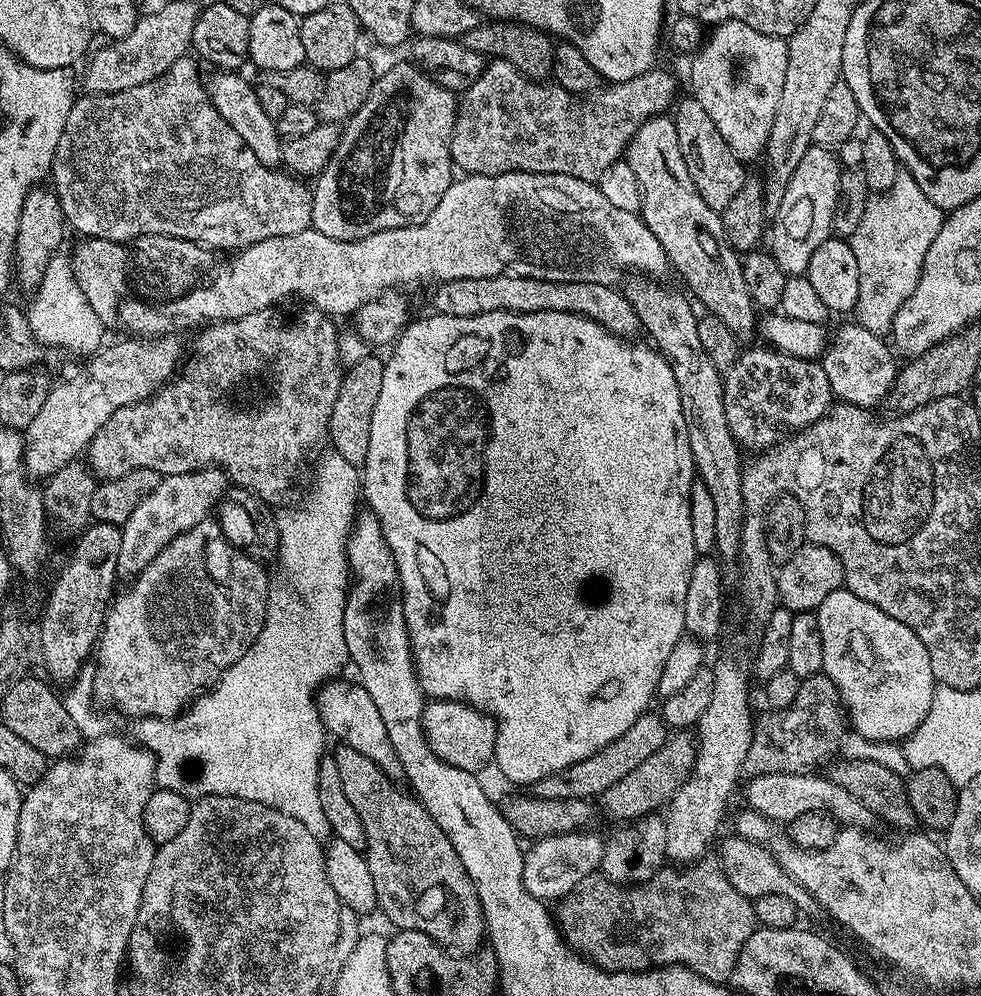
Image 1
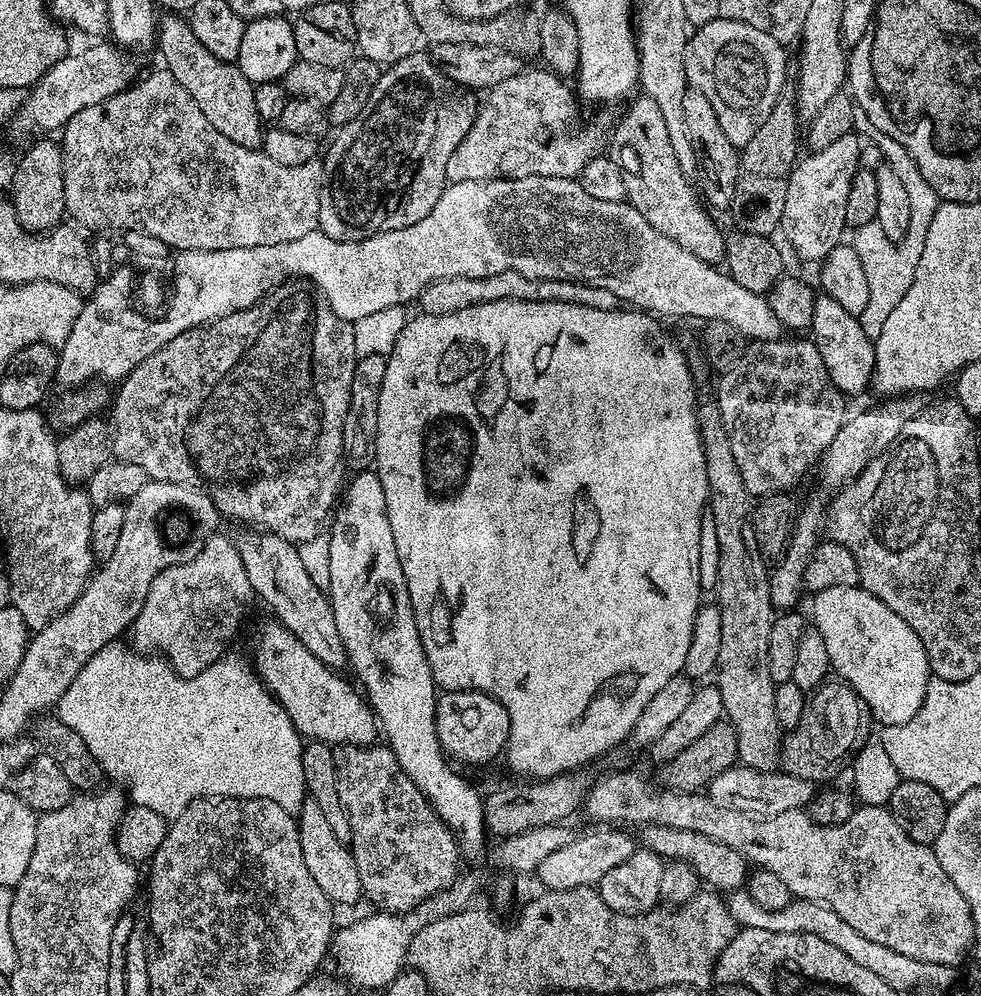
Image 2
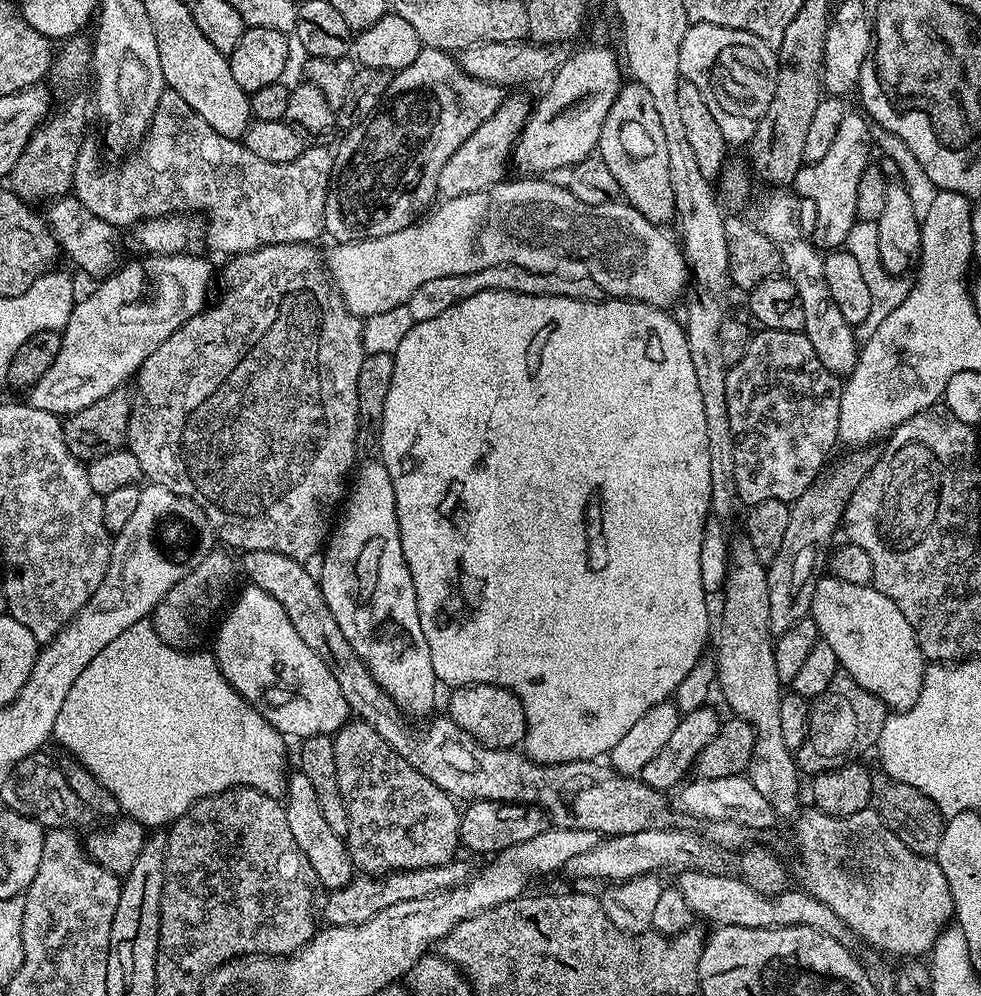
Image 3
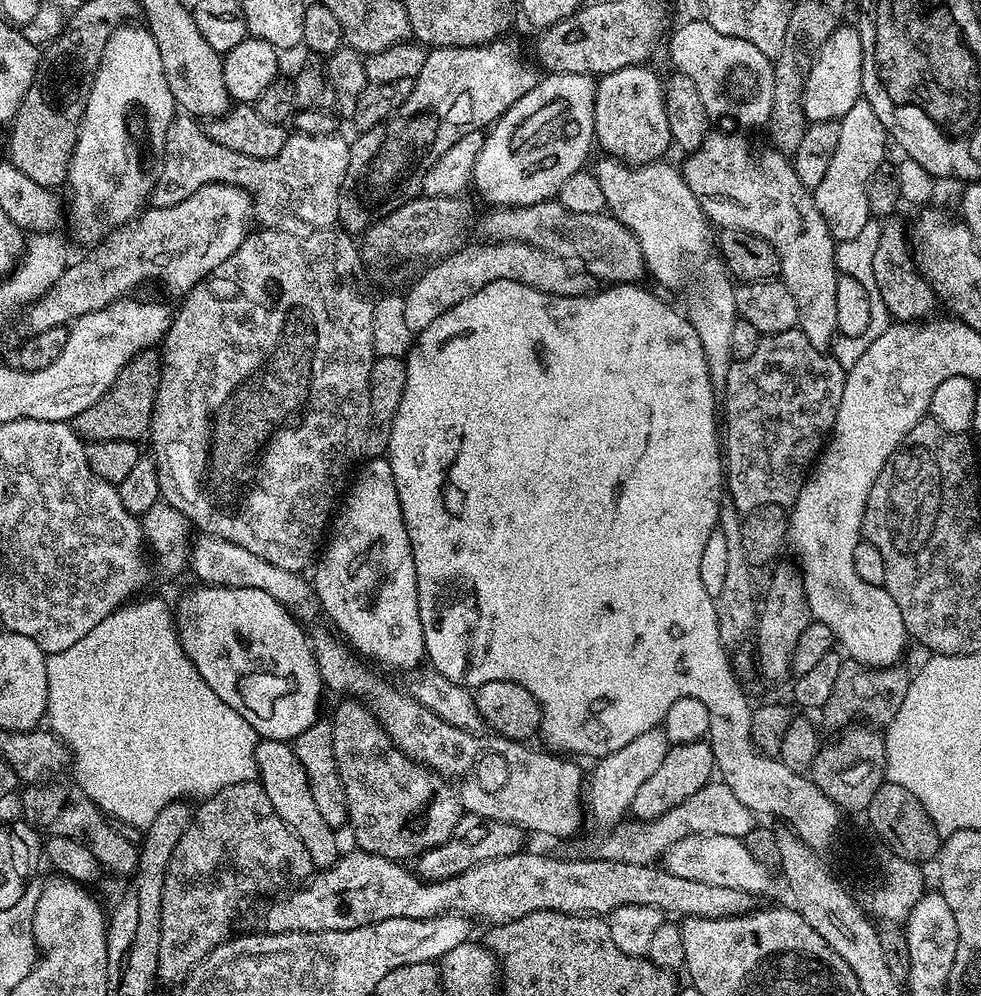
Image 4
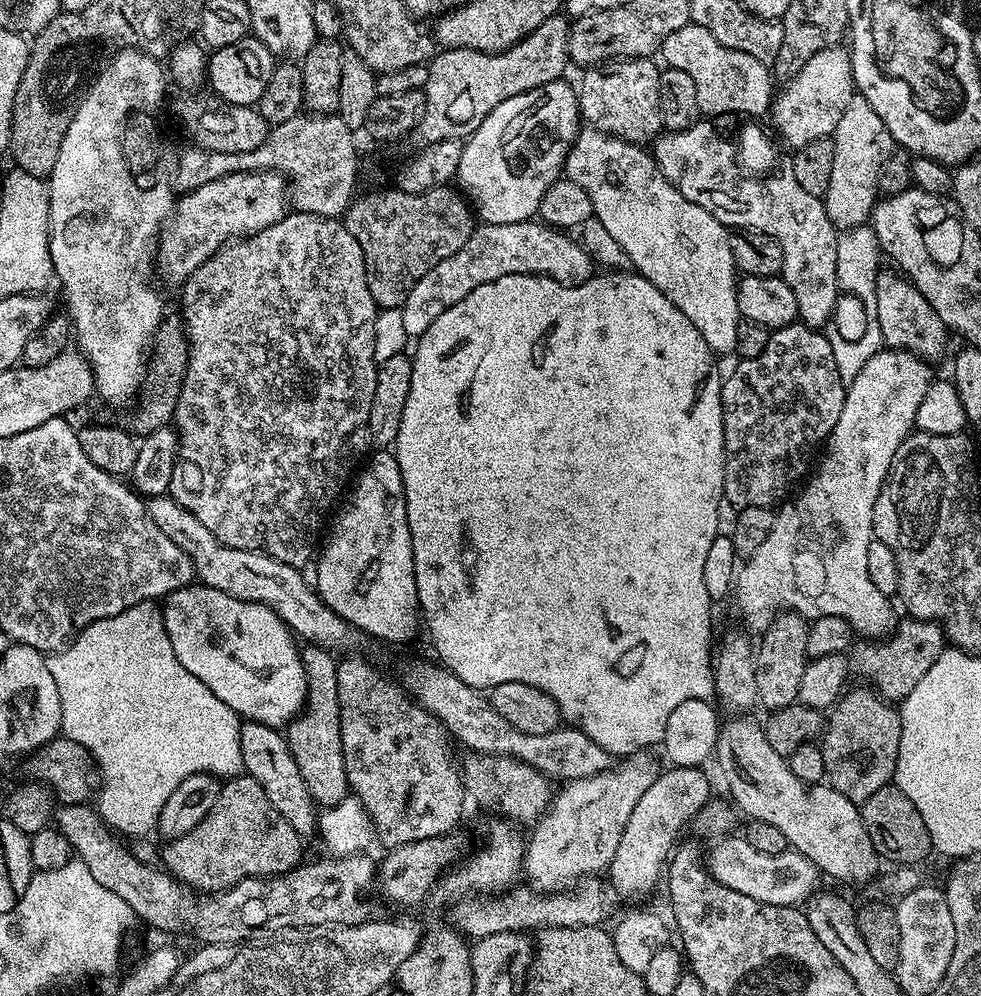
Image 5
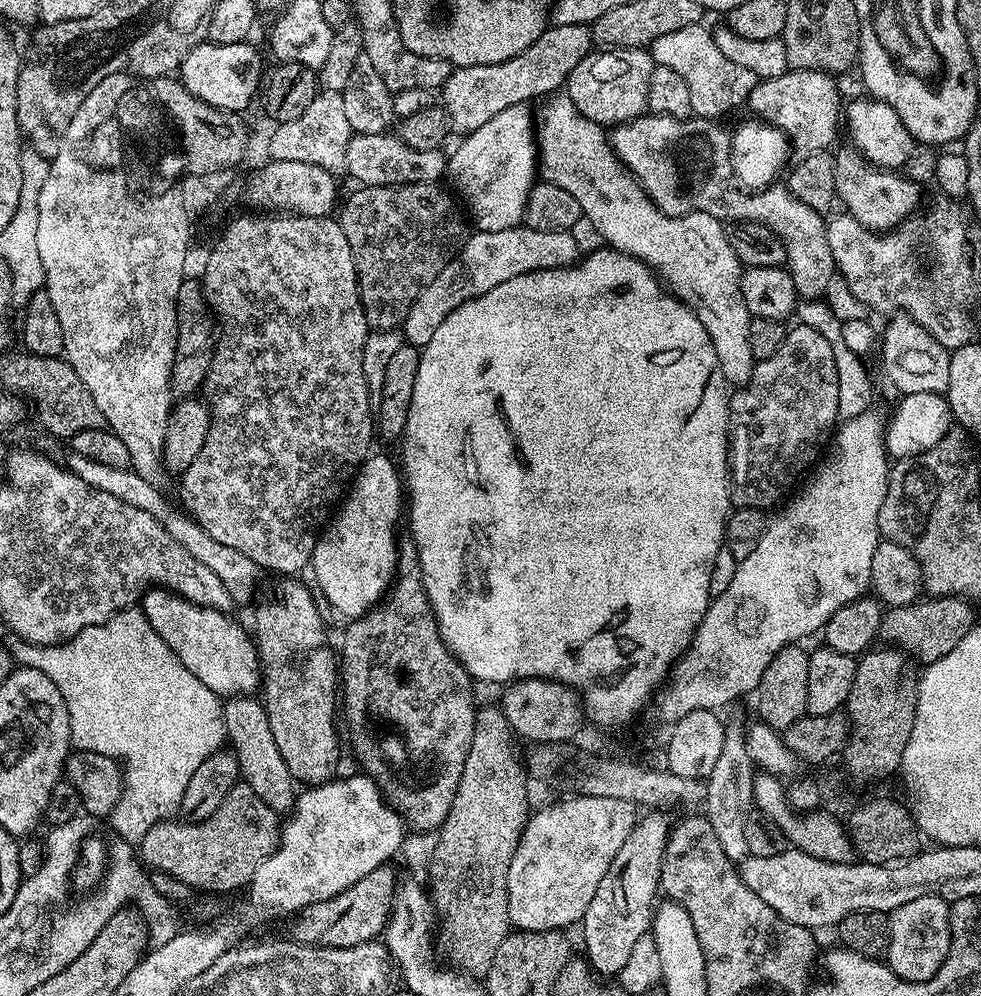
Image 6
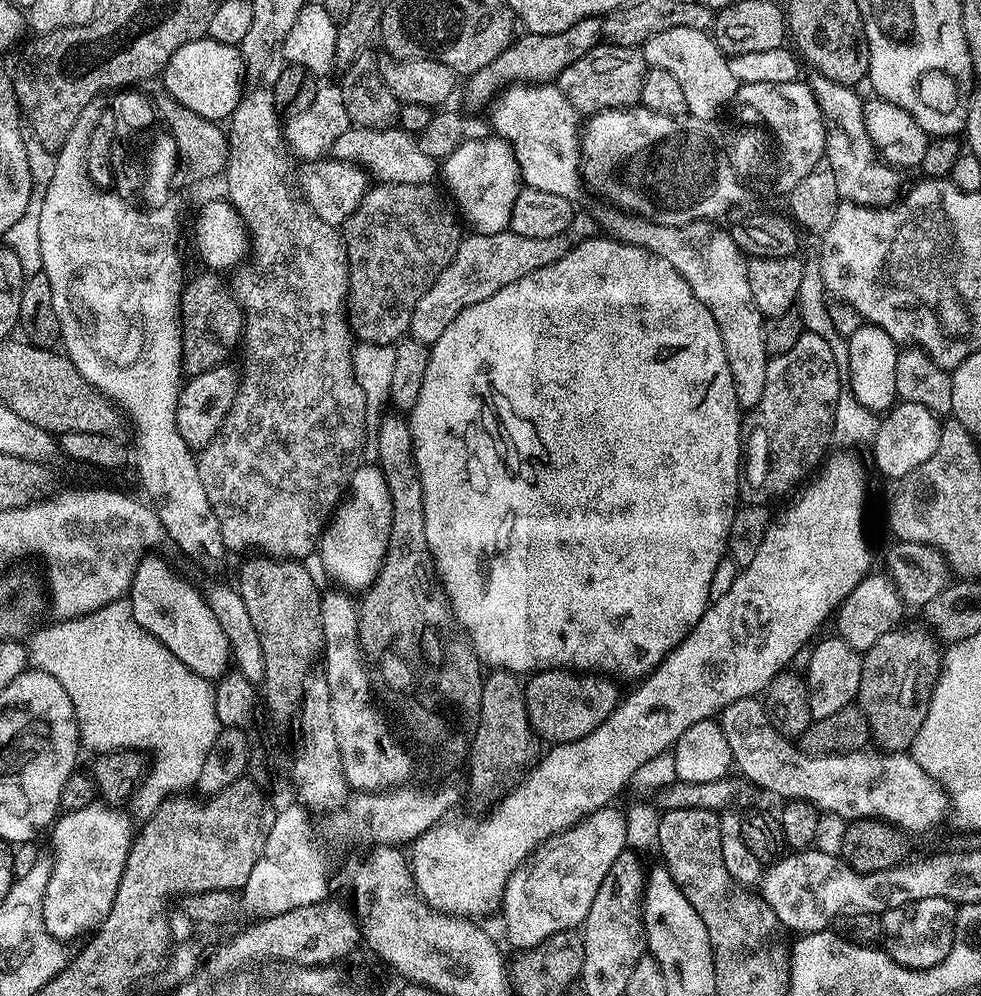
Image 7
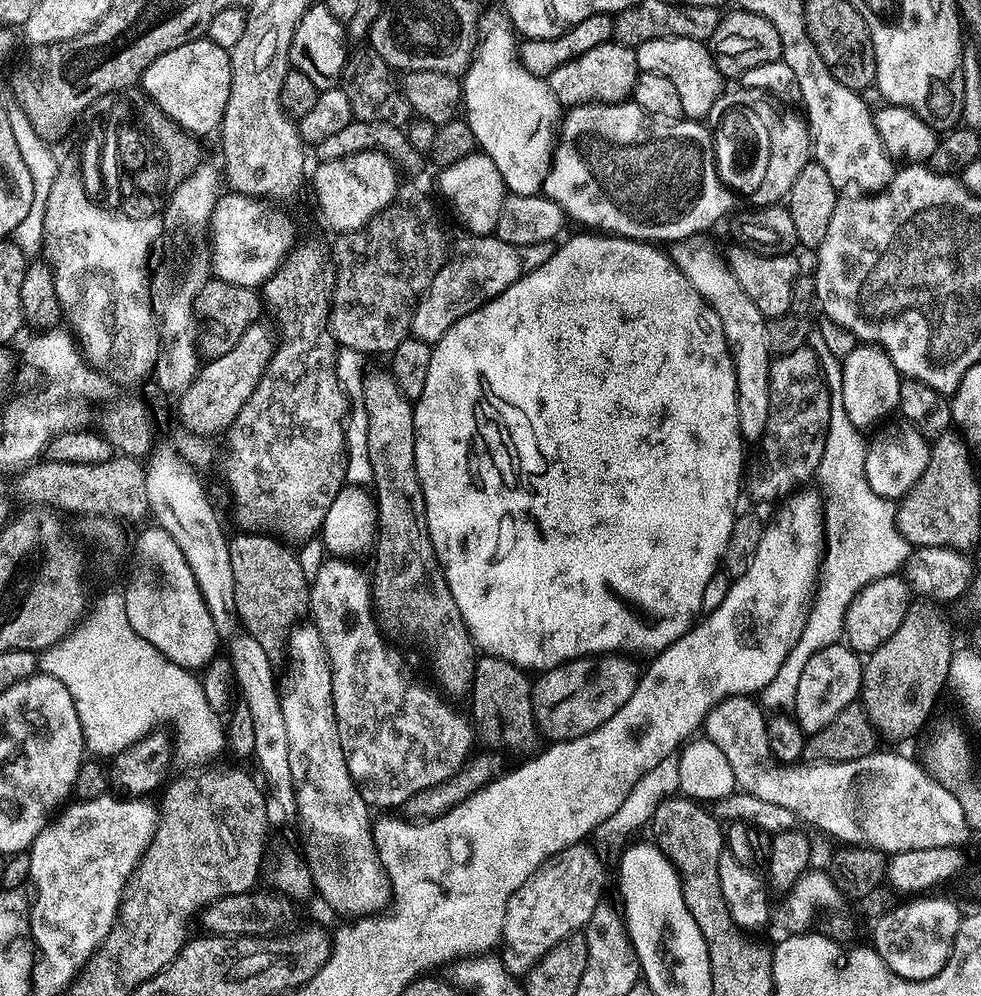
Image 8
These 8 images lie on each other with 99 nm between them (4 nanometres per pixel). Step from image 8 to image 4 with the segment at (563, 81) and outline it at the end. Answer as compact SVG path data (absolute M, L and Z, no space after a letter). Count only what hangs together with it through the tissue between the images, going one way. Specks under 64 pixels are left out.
M635 64L596 80L594 98L595 143L605 148L609 157L639 166L661 159L673 143L664 105L664 87L648 66Z

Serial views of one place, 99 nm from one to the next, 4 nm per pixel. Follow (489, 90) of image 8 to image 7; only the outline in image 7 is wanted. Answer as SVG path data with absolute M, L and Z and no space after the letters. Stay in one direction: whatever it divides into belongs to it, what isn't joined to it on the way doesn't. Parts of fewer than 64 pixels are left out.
M559 86L509 87L495 101L492 110L495 133L507 138L512 145L519 162L521 181L529 188L562 194L562 198L567 200L576 198L580 182L582 184L582 116L574 106L570 106Z

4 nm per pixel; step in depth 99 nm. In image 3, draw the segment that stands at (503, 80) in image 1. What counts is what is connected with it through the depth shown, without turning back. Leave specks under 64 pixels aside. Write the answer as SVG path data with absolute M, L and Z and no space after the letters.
M505 95L498 110L494 110L494 114L490 114L490 118L486 118L482 126L478 126L478 130L474 130L474 134L470 134L470 138L466 138L466 142L462 142L454 154L450 154L450 162L442 166L442 174L438 174L439 195L444 198L461 196L501 183L506 176L504 167L510 164L516 141L520 138L524 123L528 121L529 111L530 102L528 104L526 97Z

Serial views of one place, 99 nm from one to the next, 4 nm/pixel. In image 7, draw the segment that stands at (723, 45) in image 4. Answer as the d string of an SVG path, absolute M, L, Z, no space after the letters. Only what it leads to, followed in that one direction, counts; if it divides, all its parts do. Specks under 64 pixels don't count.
M674 26L674 30L662 30L662 34L654 34L642 46L644 62L648 68L661 68L670 70L674 74L675 80L682 86L688 115L699 120L716 120L719 112L731 102L736 96L736 91L742 88L740 80L734 78L734 73L730 70L730 59L715 42L715 39L705 29L691 28L690 26Z

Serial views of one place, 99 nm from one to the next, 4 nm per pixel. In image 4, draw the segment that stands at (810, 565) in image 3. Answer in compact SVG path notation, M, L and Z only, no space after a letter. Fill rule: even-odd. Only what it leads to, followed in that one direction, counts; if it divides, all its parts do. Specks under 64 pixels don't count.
M780 568L776 577L768 584L768 593L763 593L762 607L759 609L754 629L756 640L756 664L760 672L768 680L789 679L794 658L794 646L806 626L813 622L812 611L806 598L804 578L788 568ZM793 572L793 573L792 573Z

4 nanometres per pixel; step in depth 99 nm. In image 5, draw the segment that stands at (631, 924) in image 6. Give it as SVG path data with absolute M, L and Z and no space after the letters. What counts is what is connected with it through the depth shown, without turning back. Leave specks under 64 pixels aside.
M669 767L661 771L650 790L638 798L638 806L634 806L630 819L626 821L622 842L618 842L618 850L610 865L610 884L619 895L621 892L624 896L638 896L650 891L659 880L661 883L662 873L677 845L680 830L695 819L700 807L708 803L713 795L704 771L703 767Z

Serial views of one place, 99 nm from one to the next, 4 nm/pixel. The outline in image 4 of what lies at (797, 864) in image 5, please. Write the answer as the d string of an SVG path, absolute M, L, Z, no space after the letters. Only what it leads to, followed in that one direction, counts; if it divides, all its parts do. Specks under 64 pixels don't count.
M687 836L682 838L682 842L674 842L663 853L662 864L670 874L678 874L678 878L707 882L710 886L730 886L730 890L753 894L768 888L769 869L757 862L738 836Z

